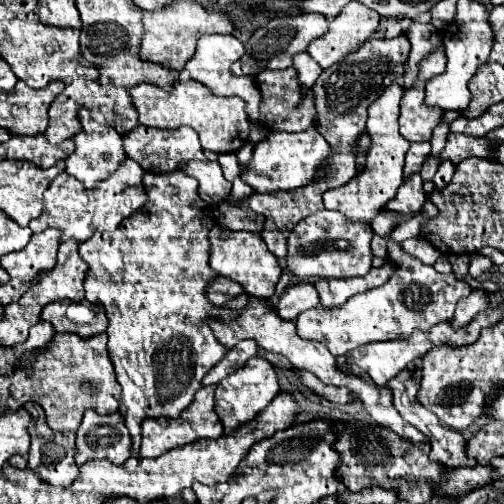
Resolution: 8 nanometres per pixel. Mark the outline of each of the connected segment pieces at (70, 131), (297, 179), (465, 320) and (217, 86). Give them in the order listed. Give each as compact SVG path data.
M67 86L57 100L51 102L49 106L49 124L43 136L49 140L49 144L61 144L67 138L73 138L79 130L81 124L77 120L77 110L79 110L79 100L81 94Z
M309 128L305 132L273 132L267 140L255 146L251 166L241 172L243 182L247 182L257 192L277 192L277 190L295 190L313 180L315 170L327 162L329 158L329 142L315 130Z
M471 290L471 294L467 298L459 300L457 310L455 310L453 318L451 318L451 326L453 328L463 328L487 308L489 308L489 292L485 292L485 290Z
M223 34L201 36L197 41L197 52L195 52L193 60L189 60L189 64L187 64L187 72L189 72L189 78L193 78L195 82L201 82L203 86L207 86L217 96L239 96L239 98L243 98L247 104L245 106L247 116L255 124L257 122L257 104L261 100L257 86L253 84L253 78L233 76L229 70L231 64L241 58L241 52L243 52L243 44L231 34L227 34L227 36L223 36Z

